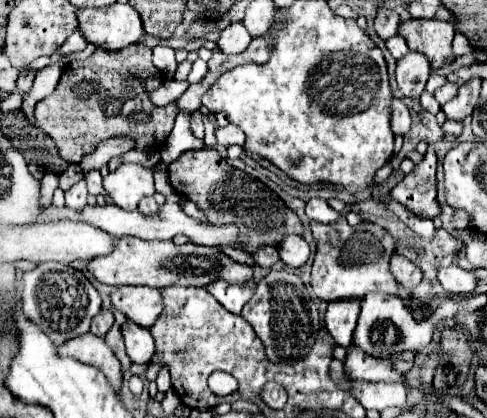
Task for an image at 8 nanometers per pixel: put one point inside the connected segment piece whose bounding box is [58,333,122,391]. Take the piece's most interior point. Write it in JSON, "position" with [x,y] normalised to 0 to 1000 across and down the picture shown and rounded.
{"position":[185,835]}

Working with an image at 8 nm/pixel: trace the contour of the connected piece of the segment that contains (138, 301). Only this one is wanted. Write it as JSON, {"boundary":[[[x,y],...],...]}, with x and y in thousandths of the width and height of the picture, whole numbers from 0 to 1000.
{"boundary":[[[251,682],[226,706],[230,734],[255,749],[267,768],[292,782],[312,782],[320,758],[333,749],[333,711],[316,687]]]}

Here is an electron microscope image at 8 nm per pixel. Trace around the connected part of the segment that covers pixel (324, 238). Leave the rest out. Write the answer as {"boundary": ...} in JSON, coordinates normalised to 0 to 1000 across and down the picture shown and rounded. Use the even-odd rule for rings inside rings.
{"boundary":[[[698,524],[682,538],[637,533],[641,562],[649,572],[649,615],[641,634],[641,696],[661,720],[710,720],[743,715],[752,701],[780,696],[797,706],[817,706],[817,677],[809,672],[797,624],[813,600],[813,577],[805,562],[772,533],[743,533],[719,543],[710,524]]]}

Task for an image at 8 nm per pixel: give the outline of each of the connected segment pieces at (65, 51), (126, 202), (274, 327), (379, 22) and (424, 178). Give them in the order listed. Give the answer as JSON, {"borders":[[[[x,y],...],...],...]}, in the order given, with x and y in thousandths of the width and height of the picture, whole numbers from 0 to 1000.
{"borders":[[[[156,69],[156,79],[148,79],[148,84],[131,98],[131,108],[119,117],[119,127],[123,127],[123,136],[140,136],[144,127],[156,127],[156,122],[177,117],[177,108],[181,108],[181,98],[177,98],[172,84],[164,79],[164,69]]],[[[255,390],[214,428],[214,452],[230,481],[263,505],[275,505],[287,476],[316,467],[312,404],[283,390]]],[[[554,648],[530,682],[517,715],[501,730],[493,749],[526,792],[546,830],[546,854],[554,868],[604,873],[624,859],[657,792],[653,734],[632,706],[628,682],[612,653],[595,648]]],[[[776,22],[776,36],[768,45],[768,65],[780,93],[801,93],[805,84],[817,79],[817,60],[821,60],[821,41],[813,26],[805,22]]],[[[879,347],[871,380],[801,462],[809,481],[830,490],[830,500],[871,524],[891,524],[899,514],[895,385],[895,352]]]]}

